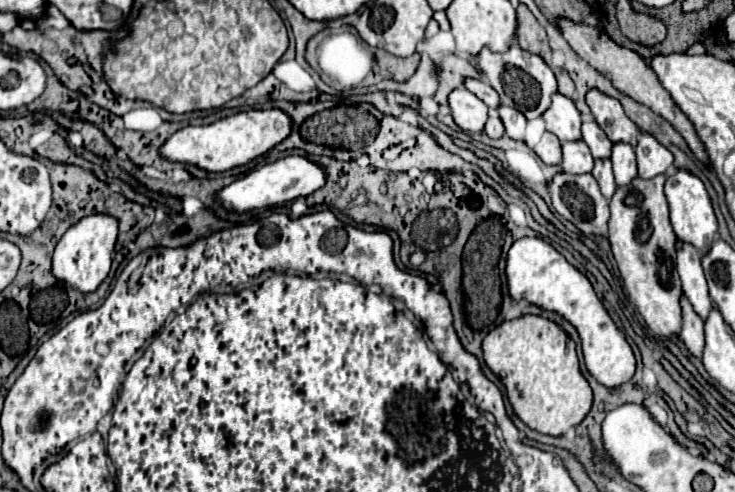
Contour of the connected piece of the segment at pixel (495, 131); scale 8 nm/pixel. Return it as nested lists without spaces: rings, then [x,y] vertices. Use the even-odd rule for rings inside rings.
[[[490,112],[490,118],[486,122],[486,130],[484,130],[490,138],[500,138],[504,134],[504,124],[500,120],[500,116],[496,112]]]

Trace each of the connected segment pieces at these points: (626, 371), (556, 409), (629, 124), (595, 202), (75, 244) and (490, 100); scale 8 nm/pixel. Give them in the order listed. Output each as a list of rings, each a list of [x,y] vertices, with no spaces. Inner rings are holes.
[[[520,238],[506,254],[506,282],[512,300],[526,300],[542,310],[550,310],[568,320],[580,336],[586,370],[604,386],[622,386],[636,370],[636,358],[632,354],[626,336],[616,328],[606,308],[598,300],[590,280],[580,274],[560,252],[540,238]]]
[[[520,316],[502,322],[482,340],[482,354],[486,366],[506,386],[514,414],[528,428],[548,436],[562,436],[590,412],[590,384],[580,374],[574,342],[558,324],[542,316]]]
[[[590,90],[586,96],[588,106],[596,118],[596,124],[606,132],[612,144],[624,142],[636,146],[638,142],[638,126],[624,114],[622,104],[598,90]]]
[[[556,174],[554,180],[550,182],[550,196],[552,196],[552,204],[556,208],[556,212],[570,220],[584,236],[606,236],[608,234],[608,218],[610,218],[610,210],[608,210],[608,200],[600,194],[598,182],[594,180],[592,174],[582,174],[582,176],[574,176],[574,174]]]
[[[94,214],[82,218],[78,224],[70,226],[56,244],[52,258],[52,274],[84,294],[94,292],[110,272],[116,234],[118,234],[118,222],[108,214]]]
[[[468,78],[468,80],[464,82],[464,86],[466,86],[472,94],[476,94],[476,96],[478,96],[490,110],[496,110],[496,108],[500,106],[500,96],[496,94],[496,90],[494,90],[490,84]]]

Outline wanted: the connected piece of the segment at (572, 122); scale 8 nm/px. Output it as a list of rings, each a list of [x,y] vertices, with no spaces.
[[[554,94],[552,106],[550,110],[546,110],[542,120],[546,122],[546,130],[556,134],[560,142],[582,140],[582,132],[580,132],[582,116],[570,98],[562,94]]]

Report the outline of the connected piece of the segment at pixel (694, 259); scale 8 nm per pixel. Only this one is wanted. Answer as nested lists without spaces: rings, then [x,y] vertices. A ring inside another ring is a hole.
[[[678,242],[678,258],[676,258],[676,268],[682,280],[684,296],[690,300],[694,312],[706,320],[708,314],[712,312],[712,300],[708,296],[708,284],[704,278],[704,270],[700,264],[700,254],[694,250],[694,246],[686,246],[684,242]]]

